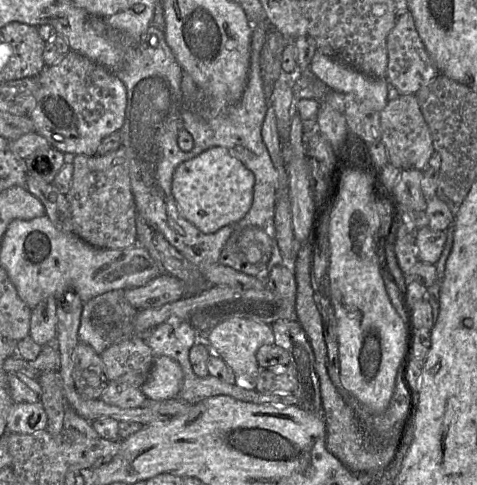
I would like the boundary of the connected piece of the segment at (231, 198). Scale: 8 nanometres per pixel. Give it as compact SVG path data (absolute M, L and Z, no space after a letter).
M212 147L181 163L172 177L172 195L181 215L205 234L239 222L253 201L255 176L227 148Z

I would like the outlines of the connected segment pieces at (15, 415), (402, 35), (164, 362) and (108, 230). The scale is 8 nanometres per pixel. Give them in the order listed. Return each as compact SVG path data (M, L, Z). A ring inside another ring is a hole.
M40 401L36 403L13 403L7 416L8 432L34 434L47 427L47 414Z
M408 11L400 15L394 28L387 37L387 71L386 80L400 95L415 95L423 86L439 75L416 30L412 14Z
M157 356L140 389L146 398L168 400L178 396L182 383L183 372L178 362L167 356Z
M122 145L105 155L75 155L72 182L65 197L71 209L73 233L87 244L111 250L136 244L136 205L130 185L129 158Z

